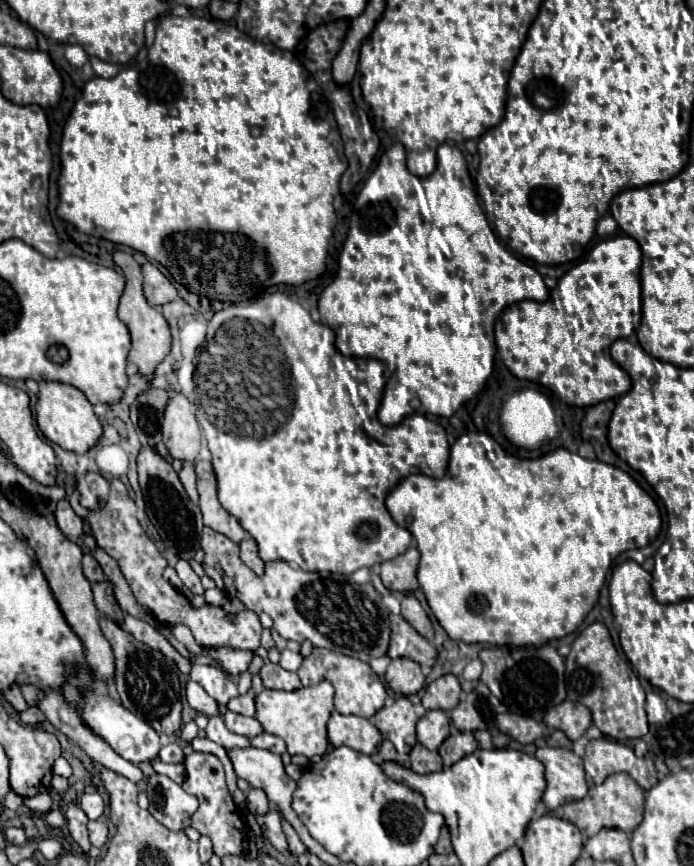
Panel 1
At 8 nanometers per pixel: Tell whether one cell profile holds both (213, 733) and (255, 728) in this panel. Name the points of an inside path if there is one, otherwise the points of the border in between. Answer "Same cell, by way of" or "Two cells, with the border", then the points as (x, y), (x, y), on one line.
Two cells, with the border (221, 715), (229, 731), (232, 731), (233, 733), (239, 735), (244, 735), (245, 737), (248, 737), (250, 740)

